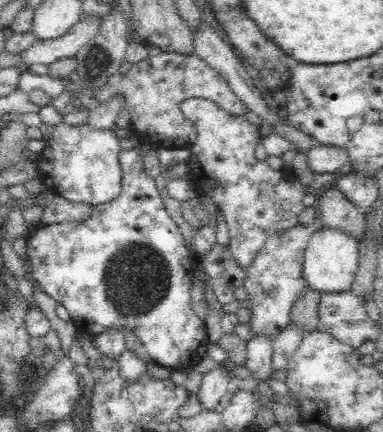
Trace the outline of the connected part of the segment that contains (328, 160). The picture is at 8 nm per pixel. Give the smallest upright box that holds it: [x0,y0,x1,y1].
[306,144,349,174]

